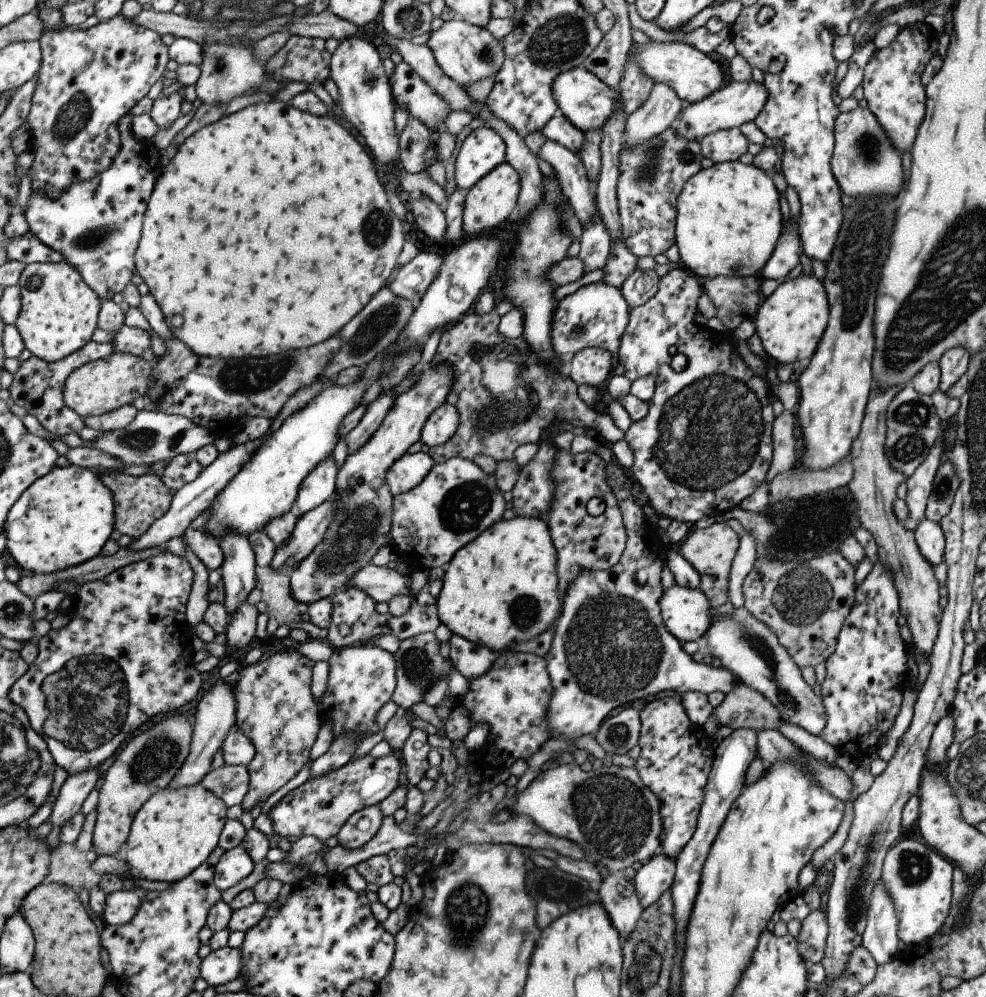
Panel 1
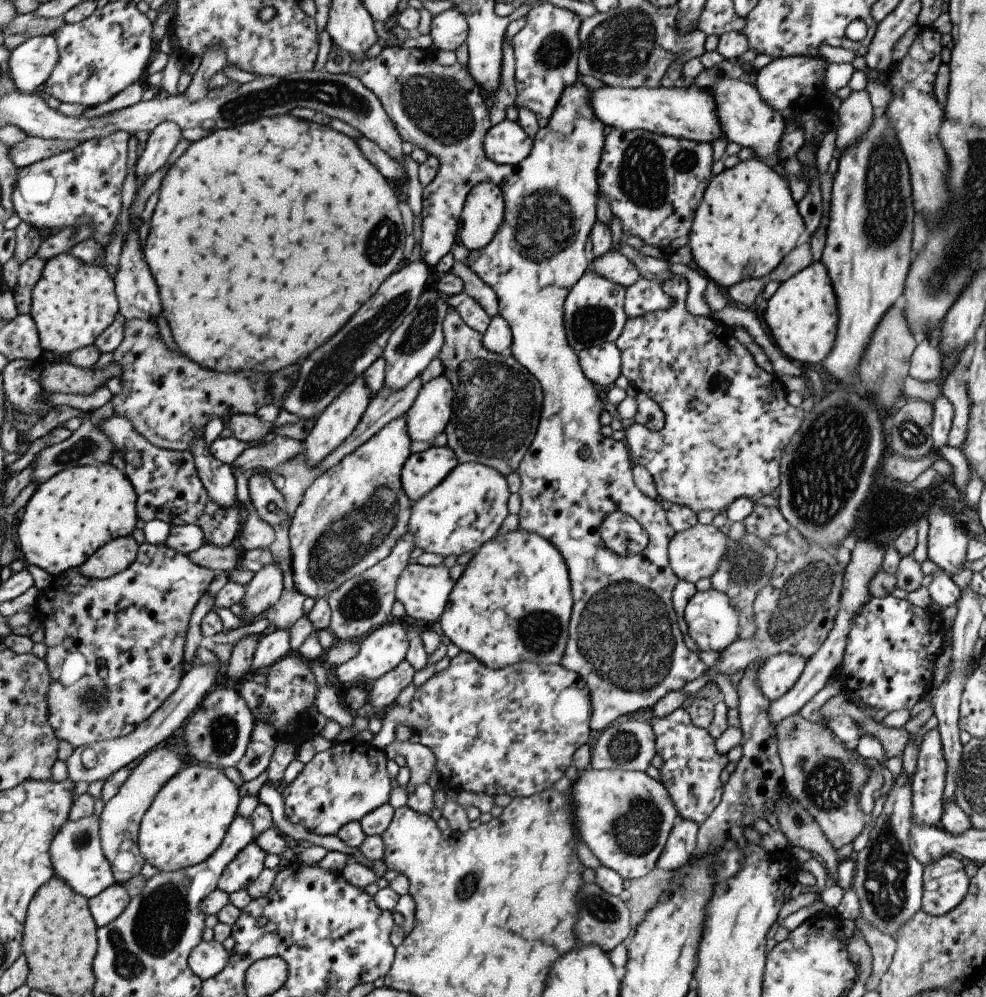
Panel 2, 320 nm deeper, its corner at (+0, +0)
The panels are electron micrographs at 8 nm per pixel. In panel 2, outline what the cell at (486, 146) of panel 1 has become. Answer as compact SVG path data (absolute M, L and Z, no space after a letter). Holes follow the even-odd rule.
M509 119L494 124L483 141L484 155L498 165L514 165L523 160L531 150L532 138Z

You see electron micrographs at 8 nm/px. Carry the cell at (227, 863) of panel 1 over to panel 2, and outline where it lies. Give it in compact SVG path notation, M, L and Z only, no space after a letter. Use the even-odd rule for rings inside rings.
M255 841L244 846L218 876L216 888L228 895L246 889L264 867L265 855Z

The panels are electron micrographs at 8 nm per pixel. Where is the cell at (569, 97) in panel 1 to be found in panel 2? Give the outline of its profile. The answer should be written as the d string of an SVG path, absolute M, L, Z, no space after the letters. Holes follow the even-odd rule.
M660 84L651 88L603 86L596 91L590 90L590 105L596 118L611 129L639 129L700 143L711 143L718 135L723 136L714 98L704 88L695 85L664 87Z

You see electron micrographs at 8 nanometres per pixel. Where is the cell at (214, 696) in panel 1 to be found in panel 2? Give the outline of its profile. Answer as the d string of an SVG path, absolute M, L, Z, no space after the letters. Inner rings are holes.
M276 628L270 634L258 637L252 654L251 667L248 673L261 672L267 670L270 664L283 658L291 652L289 646L289 628Z

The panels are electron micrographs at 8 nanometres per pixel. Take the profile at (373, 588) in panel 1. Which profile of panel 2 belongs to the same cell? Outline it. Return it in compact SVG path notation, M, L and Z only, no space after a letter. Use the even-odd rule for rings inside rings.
M419 564L407 565L399 574L394 588L394 598L403 605L405 615L413 620L421 620L427 626L435 627L438 618L446 607L447 600L455 581L449 576L448 568L443 565L426 567Z

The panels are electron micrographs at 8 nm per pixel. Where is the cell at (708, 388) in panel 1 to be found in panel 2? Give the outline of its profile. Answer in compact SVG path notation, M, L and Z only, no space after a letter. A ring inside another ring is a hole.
M677 274L660 287L663 294L666 294L670 300L669 306L666 309L657 309L635 318L626 317L621 334L613 342L621 354L620 374L625 376L635 392L643 393L654 400L664 414L664 427L660 431L647 430L647 428L635 422L627 428L623 441L626 444L631 462L633 462L633 465L644 466L645 470L649 472L658 494L658 500L667 500L671 504L688 506L695 514L699 510L707 510L707 508L709 510L726 510L727 506L739 497L748 498L755 503L765 494L775 495L779 482L782 450L793 433L799 428L799 423L805 412L800 407L791 406L786 401L786 390L779 379L757 367L751 354L735 339L733 335L734 327L725 326L722 322L720 323L711 317L693 316L690 312L687 312L685 299L688 293L688 284L685 278Z

